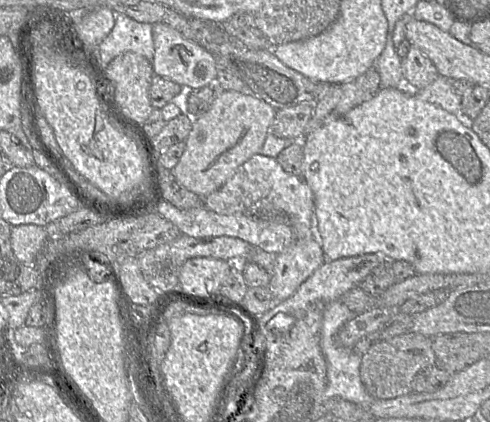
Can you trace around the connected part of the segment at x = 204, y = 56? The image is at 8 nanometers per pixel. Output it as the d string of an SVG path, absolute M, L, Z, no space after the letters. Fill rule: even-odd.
M157 22L152 25L154 41L152 65L155 74L174 81L183 88L198 89L217 82L218 64L214 55L165 23Z

